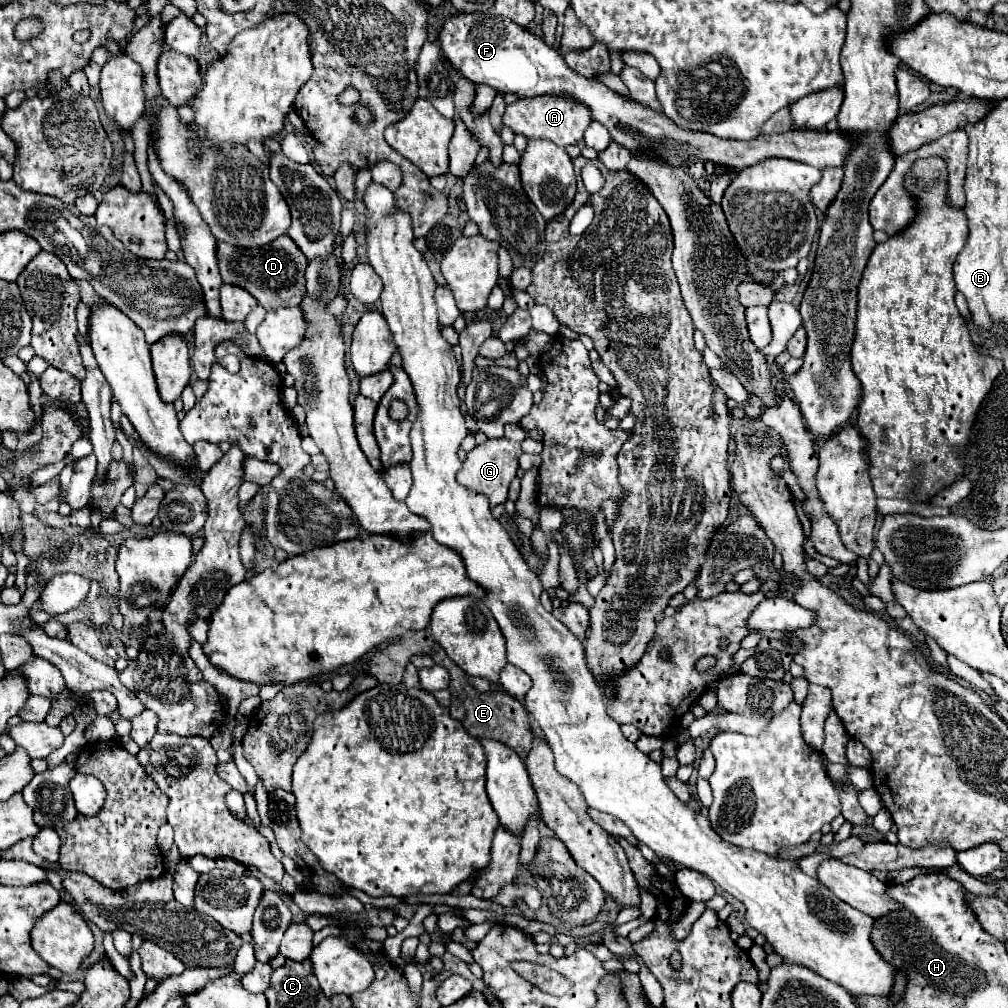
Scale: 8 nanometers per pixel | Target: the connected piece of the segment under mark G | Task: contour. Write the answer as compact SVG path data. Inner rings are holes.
M516 423L506 425L506 433L504 433L502 439L486 441L484 445L478 445L472 451L468 451L468 457L462 463L460 475L456 479L460 481L460 485L466 485L468 489L474 489L478 493L484 493L490 499L492 507L500 505L500 503L506 503L510 481L516 477L516 471L520 467L518 465L518 457L522 455L520 443L524 439L526 439L526 431L520 425L516 425Z

